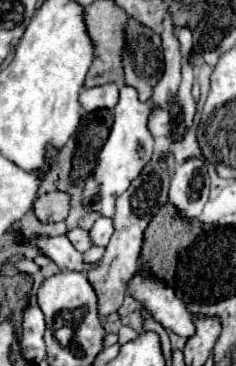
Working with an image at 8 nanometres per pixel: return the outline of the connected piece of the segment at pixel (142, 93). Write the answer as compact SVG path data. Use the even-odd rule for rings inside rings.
M129 18L125 26L125 46L121 60L125 84L137 90L141 102L147 102L155 84L163 76L161 36L155 30Z

